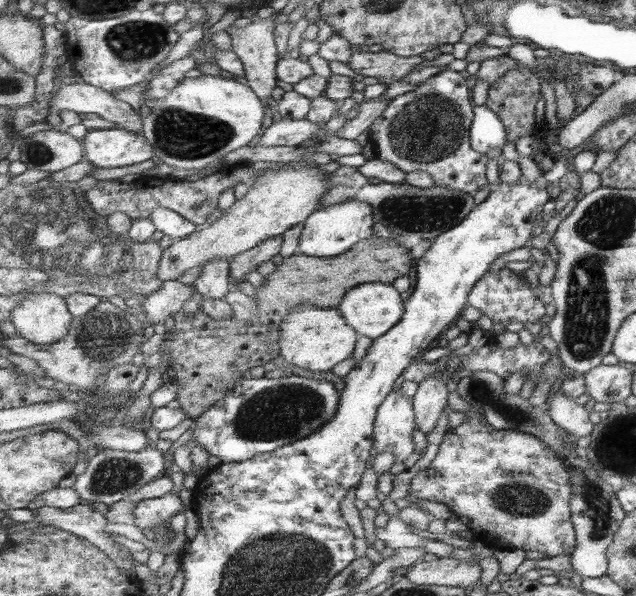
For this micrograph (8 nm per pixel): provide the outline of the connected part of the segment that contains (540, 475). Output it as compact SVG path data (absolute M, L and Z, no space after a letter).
M468 411L462 423L449 430L439 445L435 459L412 479L409 493L418 499L446 503L455 514L468 517L470 531L481 541L499 541L501 547L539 551L547 556L571 553L578 544L572 522L571 474L561 457L544 441L516 430L499 430L491 426L482 413Z

